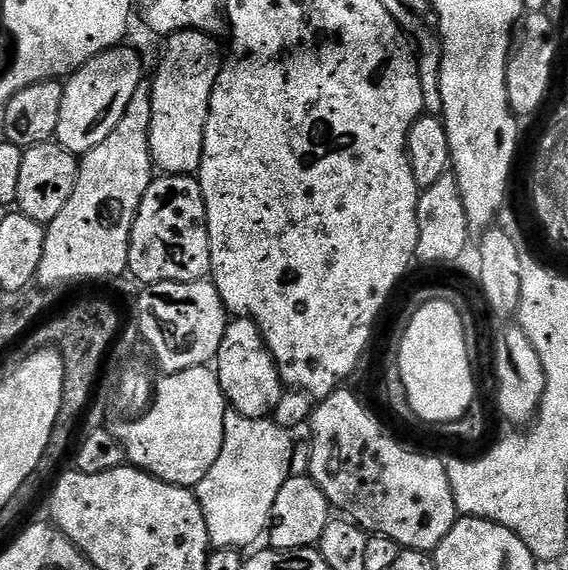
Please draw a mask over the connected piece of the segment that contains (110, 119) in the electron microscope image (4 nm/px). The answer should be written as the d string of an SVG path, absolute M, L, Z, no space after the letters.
M117 48L100 54L90 60L81 70L77 70L63 83L62 110L58 116L55 141L71 154L82 156L93 150L102 140L114 132L126 104L142 84L140 70L136 67L136 58L132 54L123 54Z

